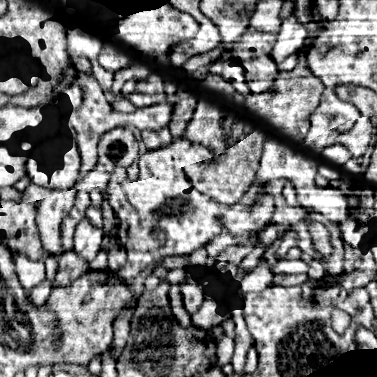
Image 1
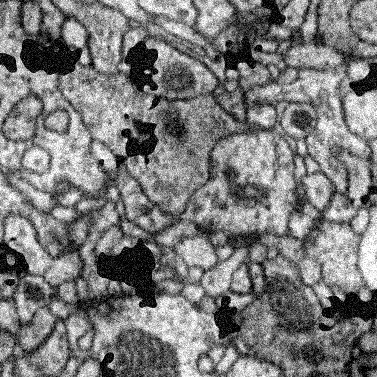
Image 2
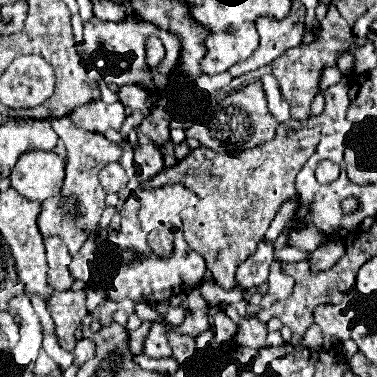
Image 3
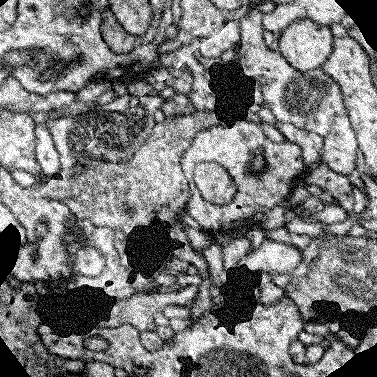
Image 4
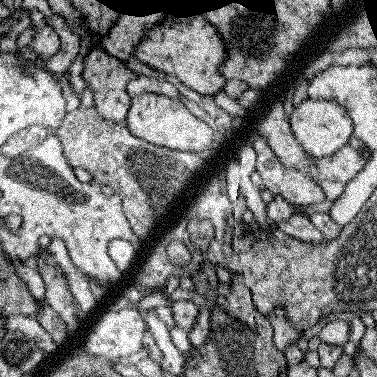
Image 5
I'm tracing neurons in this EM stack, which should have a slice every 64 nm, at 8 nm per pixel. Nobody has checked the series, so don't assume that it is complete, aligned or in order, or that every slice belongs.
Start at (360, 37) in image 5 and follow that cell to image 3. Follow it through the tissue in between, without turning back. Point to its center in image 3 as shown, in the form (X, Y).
(48, 33)

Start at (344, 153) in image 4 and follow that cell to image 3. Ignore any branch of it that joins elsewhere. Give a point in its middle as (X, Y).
(58, 257)

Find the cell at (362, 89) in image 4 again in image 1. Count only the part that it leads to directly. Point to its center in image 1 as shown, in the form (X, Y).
(14, 222)

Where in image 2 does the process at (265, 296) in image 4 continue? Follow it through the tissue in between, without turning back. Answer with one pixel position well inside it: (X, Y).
(217, 280)

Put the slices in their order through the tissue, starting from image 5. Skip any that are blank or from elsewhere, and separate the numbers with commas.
5, 1, 2, 3, 4

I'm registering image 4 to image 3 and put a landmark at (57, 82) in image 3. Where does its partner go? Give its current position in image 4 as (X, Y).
(210, 2)

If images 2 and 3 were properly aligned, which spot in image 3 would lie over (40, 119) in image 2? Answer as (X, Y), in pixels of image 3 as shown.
(344, 166)

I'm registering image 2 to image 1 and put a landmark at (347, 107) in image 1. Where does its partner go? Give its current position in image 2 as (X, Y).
(39, 116)

